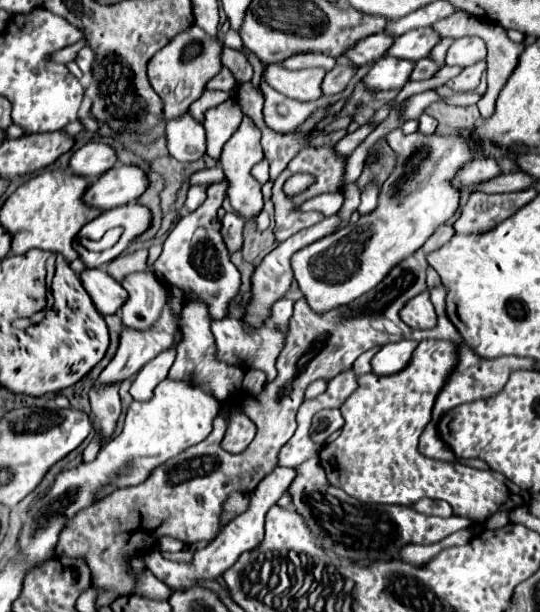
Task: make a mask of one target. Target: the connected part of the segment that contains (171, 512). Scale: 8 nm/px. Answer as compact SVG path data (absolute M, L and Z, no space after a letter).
M451 223L437 229L421 249L393 267L391 273L375 287L345 307L331 309L327 313L315 313L305 297L295 303L293 317L285 333L285 345L277 357L277 377L263 387L261 393L243 399L243 411L255 421L257 435L251 445L239 453L227 453L221 449L225 433L225 417L219 415L213 423L213 431L199 445L189 447L177 457L153 469L151 475L133 487L115 489L113 493L93 501L89 507L75 513L65 521L55 547L57 555L87 557L93 573L93 583L105 589L119 589L119 595L129 595L135 577L125 573L125 555L135 555L151 549L161 535L171 535L183 543L197 543L203 539L215 539L219 533L221 505L229 493L251 493L259 481L277 467L279 449L293 437L297 421L295 413L303 403L303 393L309 383L317 379L331 381L335 375L349 371L355 359L373 349L393 341L429 339L433 331L413 331L399 319L399 309L415 295L425 291L425 255L439 249L455 235Z

